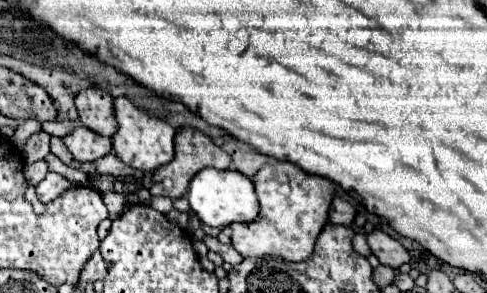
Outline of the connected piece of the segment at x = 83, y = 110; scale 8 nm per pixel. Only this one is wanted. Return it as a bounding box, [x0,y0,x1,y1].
[75,87,117,137]

